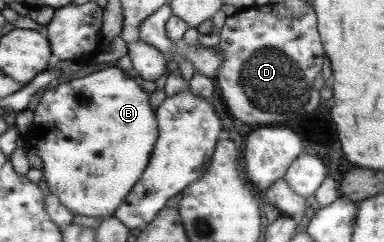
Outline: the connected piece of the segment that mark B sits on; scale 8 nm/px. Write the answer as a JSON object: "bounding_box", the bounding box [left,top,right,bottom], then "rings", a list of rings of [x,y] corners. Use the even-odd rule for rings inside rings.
{"bounding_box":[33,65,159,217],"rings":[[[106,65],[84,78],[45,89],[33,114],[34,127],[43,132],[35,149],[43,160],[43,179],[50,192],[74,215],[114,217],[120,203],[147,170],[159,140],[159,120],[151,104],[151,94],[134,80],[134,74]]]}

